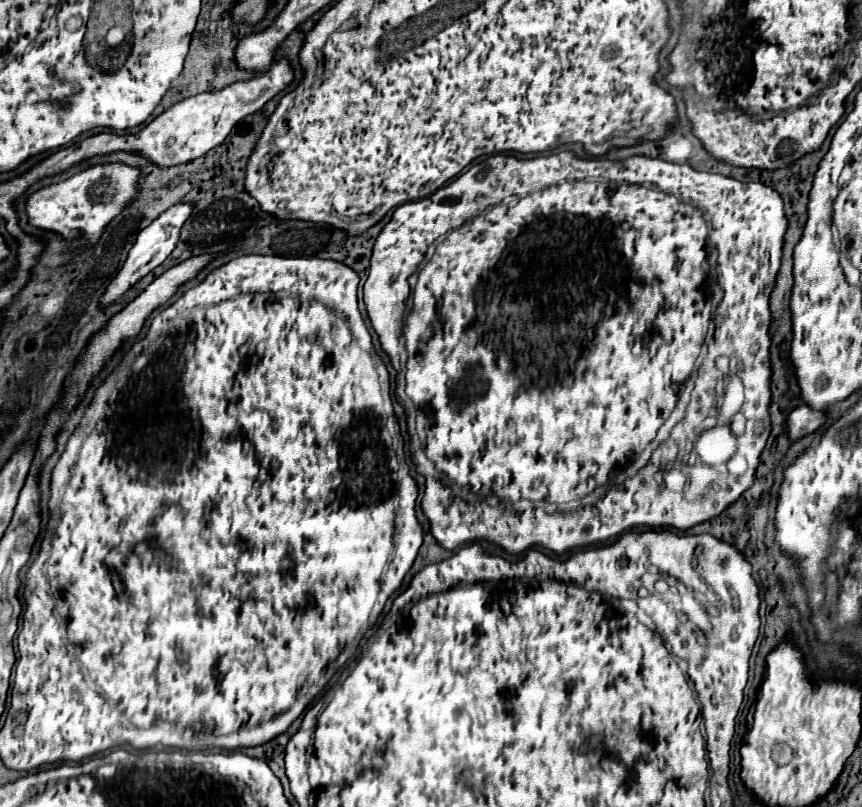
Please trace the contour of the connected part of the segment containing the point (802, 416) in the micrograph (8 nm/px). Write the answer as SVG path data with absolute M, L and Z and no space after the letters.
M806 403L798 409L794 409L788 415L786 427L788 427L788 435L790 439L802 439L814 431L818 431L822 425L826 423L826 413L824 411L814 411L810 407L806 407Z

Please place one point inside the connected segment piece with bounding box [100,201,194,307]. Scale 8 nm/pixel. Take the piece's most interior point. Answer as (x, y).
(157, 241)

